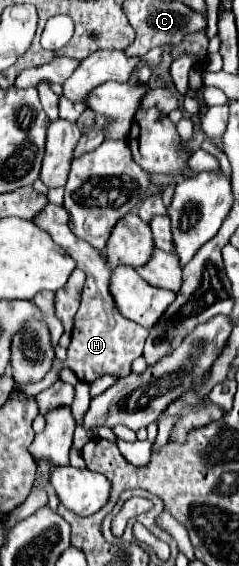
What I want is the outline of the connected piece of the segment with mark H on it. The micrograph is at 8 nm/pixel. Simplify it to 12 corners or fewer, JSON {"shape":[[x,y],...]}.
{"shape":[[63,207],[31,219],[87,273],[67,361],[21,391],[39,395],[61,367],[81,381],[125,377],[149,335],[109,293],[97,249]]}

